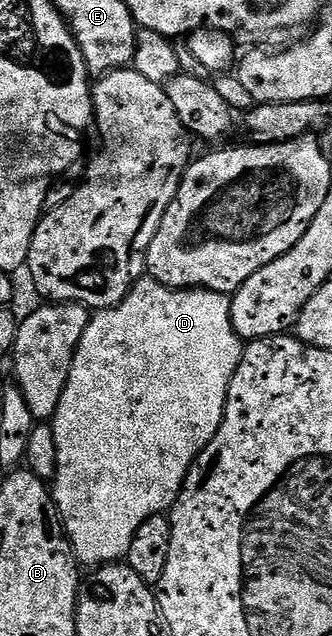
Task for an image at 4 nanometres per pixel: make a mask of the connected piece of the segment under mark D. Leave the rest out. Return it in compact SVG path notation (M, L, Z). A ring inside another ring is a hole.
M150 275L138 281L129 291L129 295L125 295L123 302L114 309L101 309L92 316L73 355L69 383L65 383L61 403L57 403L57 411L53 418L57 439L57 475L53 482L55 508L59 510L60 521L64 524L71 546L74 547L75 558L82 566L98 567L126 558L129 546L133 543L133 536L138 527L141 527L141 523L153 519L153 515L166 514L175 504L193 463L223 425L229 383L237 371L244 348L244 342L235 334L231 322L231 297L228 294L214 293L208 289L170 289L161 282L154 281Z

